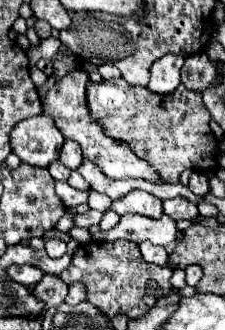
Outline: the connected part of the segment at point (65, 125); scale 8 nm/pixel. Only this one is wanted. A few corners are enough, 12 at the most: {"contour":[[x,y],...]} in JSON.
{"contour":[[72,72],[42,102],[64,138],[112,180],[156,170],[128,144],[104,136],[86,110],[88,76]]}

